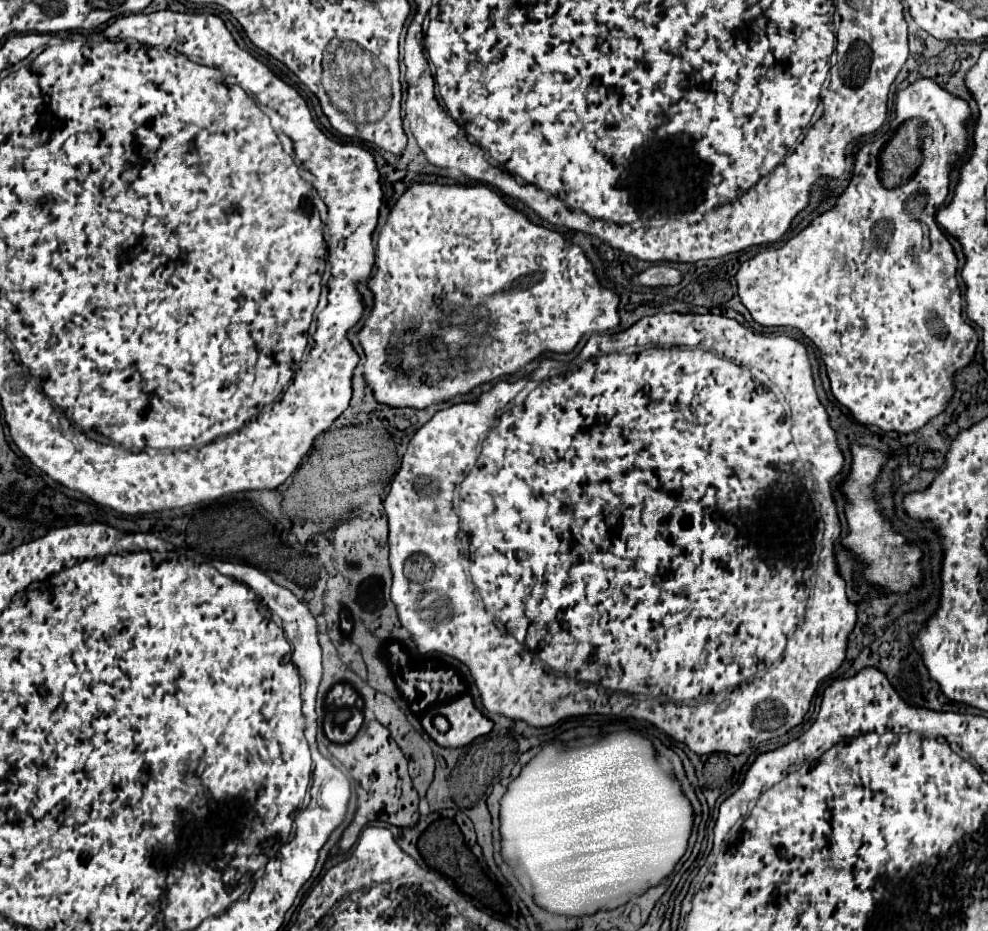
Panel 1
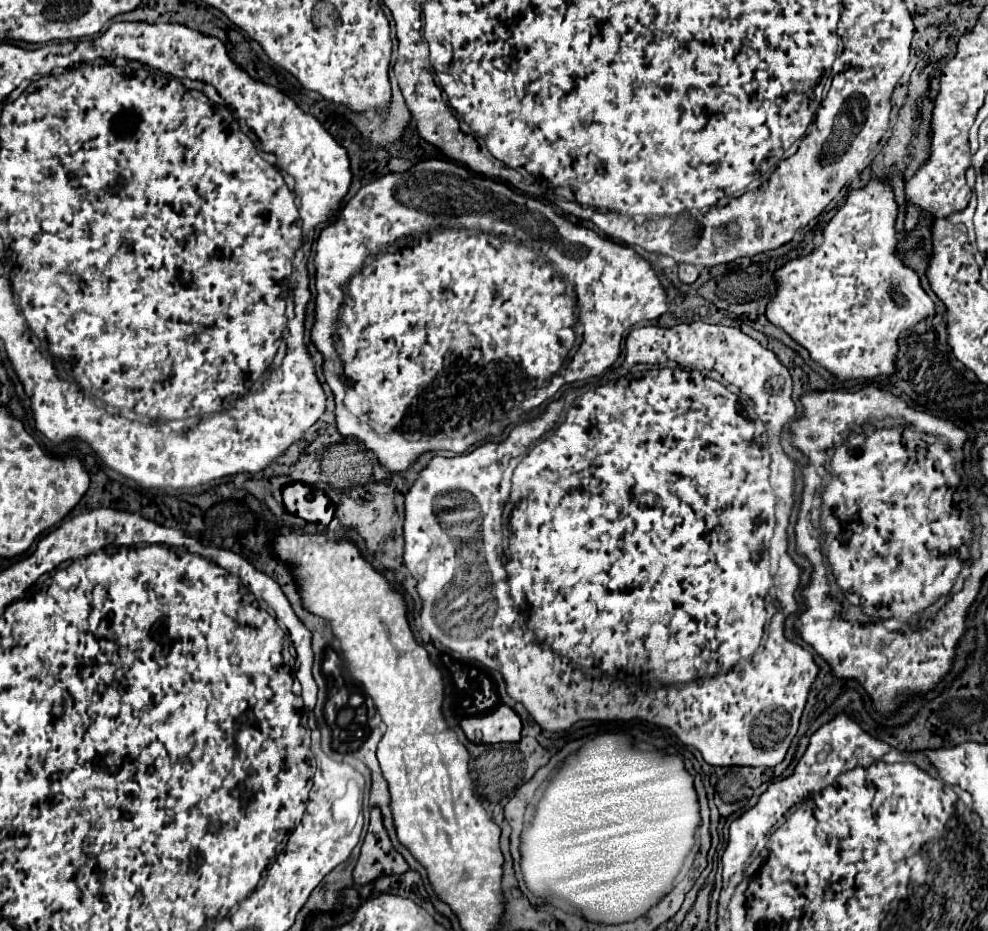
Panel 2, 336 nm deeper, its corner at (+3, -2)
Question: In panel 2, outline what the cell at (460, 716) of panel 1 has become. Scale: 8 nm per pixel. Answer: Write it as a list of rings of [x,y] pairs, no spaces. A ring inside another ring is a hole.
[[[497,705],[485,715],[467,717],[459,725],[471,743],[515,743],[521,739],[521,719],[507,705]]]

